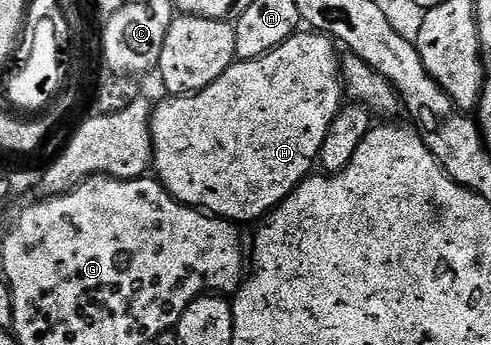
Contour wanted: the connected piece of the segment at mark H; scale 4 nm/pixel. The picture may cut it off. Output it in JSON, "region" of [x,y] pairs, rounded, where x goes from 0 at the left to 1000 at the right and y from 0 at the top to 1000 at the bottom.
{"region":[[[609,93],[597,99],[576,133],[564,133],[560,145],[546,151],[534,168],[515,168],[503,180],[479,177],[477,188],[466,191],[424,255],[377,278],[332,281],[332,296],[324,307],[316,304],[305,333],[305,391],[314,409],[310,493],[322,525],[358,583],[462,635],[477,649],[517,641],[523,646],[527,638],[540,635],[542,623],[552,609],[560,609],[619,519],[631,513],[650,467],[654,423],[662,412],[670,365],[701,307],[701,241],[692,200],[692,154],[688,157],[686,142],[690,145],[690,136],[680,113],[662,99]]]}

